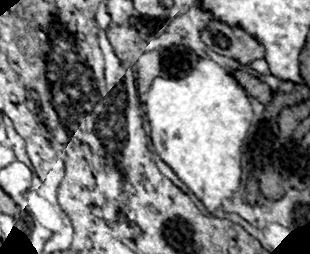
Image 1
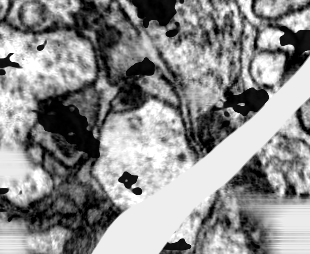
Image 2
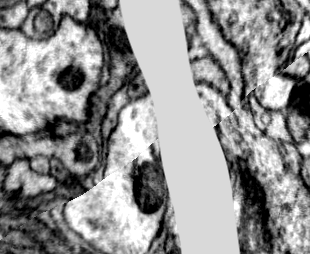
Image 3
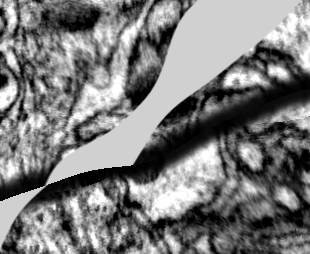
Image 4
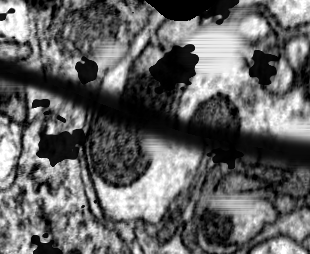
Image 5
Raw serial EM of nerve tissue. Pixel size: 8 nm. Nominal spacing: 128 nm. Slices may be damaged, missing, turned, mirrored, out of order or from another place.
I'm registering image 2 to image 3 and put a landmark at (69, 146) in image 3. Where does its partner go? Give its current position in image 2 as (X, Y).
(58, 144)

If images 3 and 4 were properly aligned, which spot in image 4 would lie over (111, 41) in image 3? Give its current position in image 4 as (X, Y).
(194, 103)

